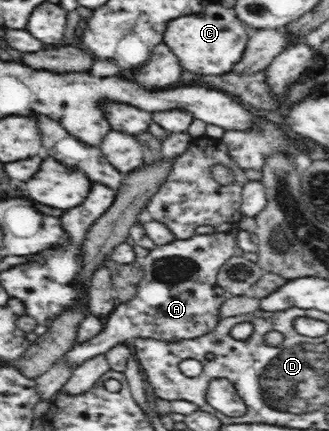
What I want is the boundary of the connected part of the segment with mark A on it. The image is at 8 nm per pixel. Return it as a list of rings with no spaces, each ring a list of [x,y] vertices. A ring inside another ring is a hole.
[[[228,232],[194,234],[186,240],[176,240],[157,246],[144,258],[137,260],[143,269],[143,278],[136,295],[126,303],[115,306],[104,322],[104,330],[84,343],[78,343],[62,358],[78,367],[84,361],[134,339],[160,340],[165,343],[191,341],[214,332],[220,323],[220,311],[229,296],[217,281],[222,265],[234,257],[237,241]]]

